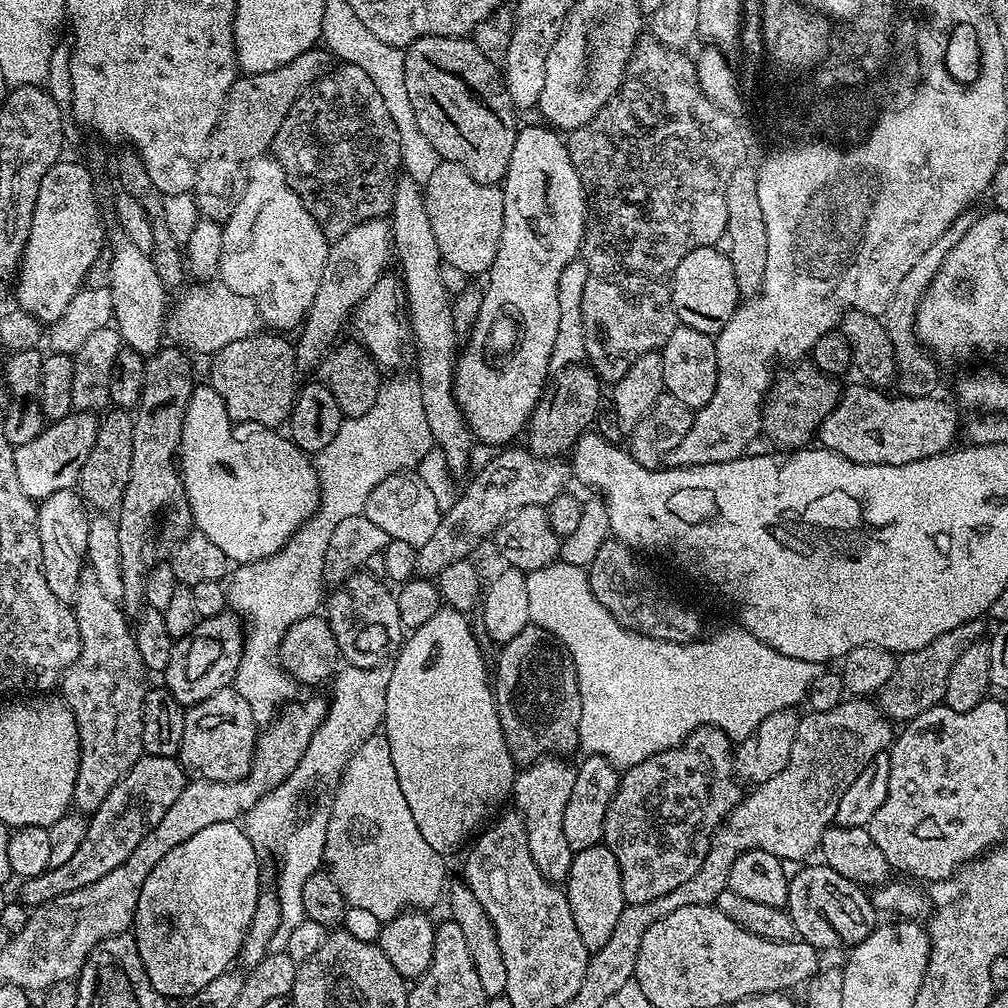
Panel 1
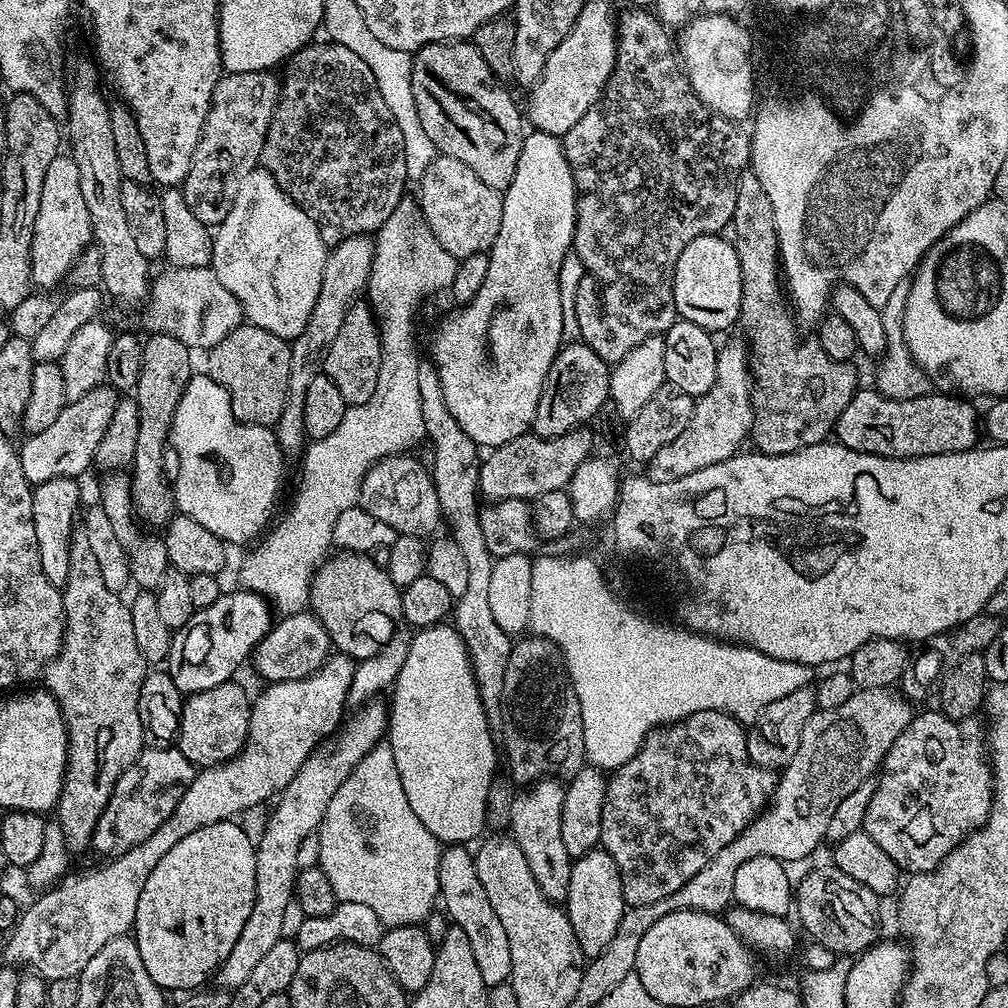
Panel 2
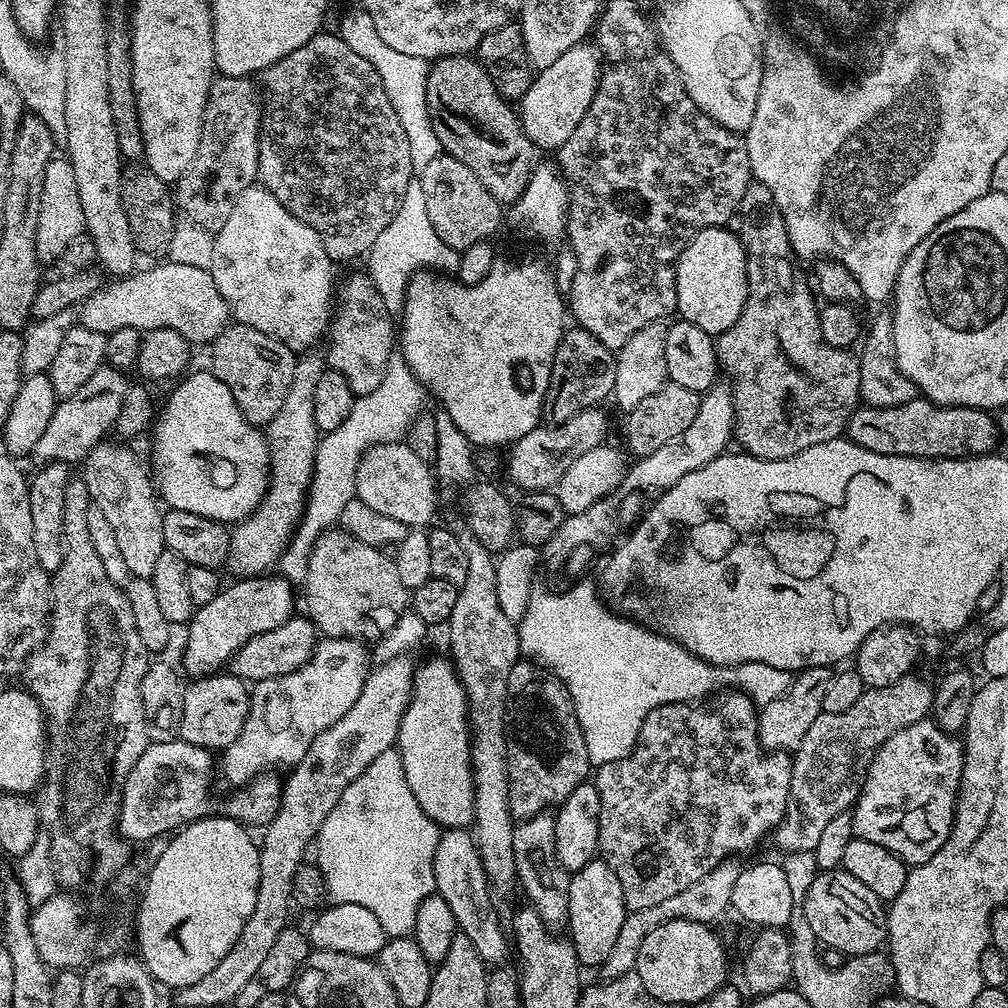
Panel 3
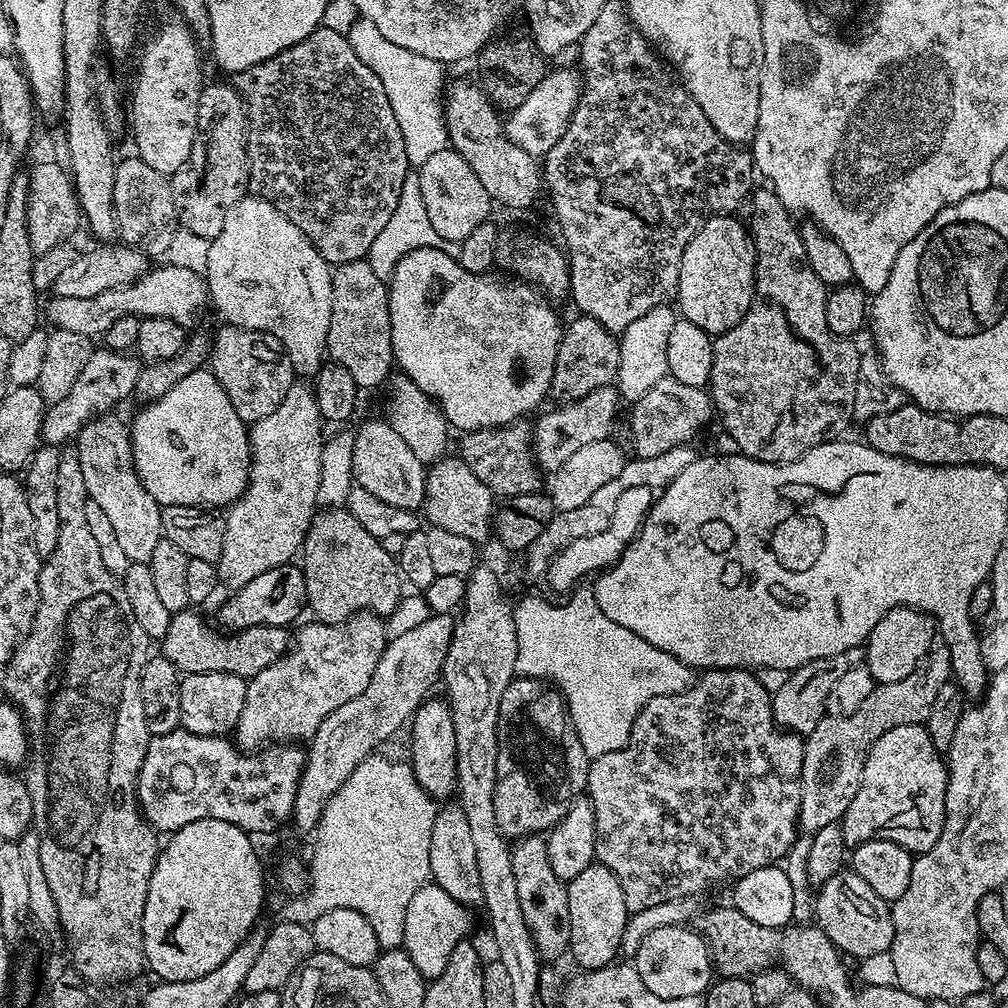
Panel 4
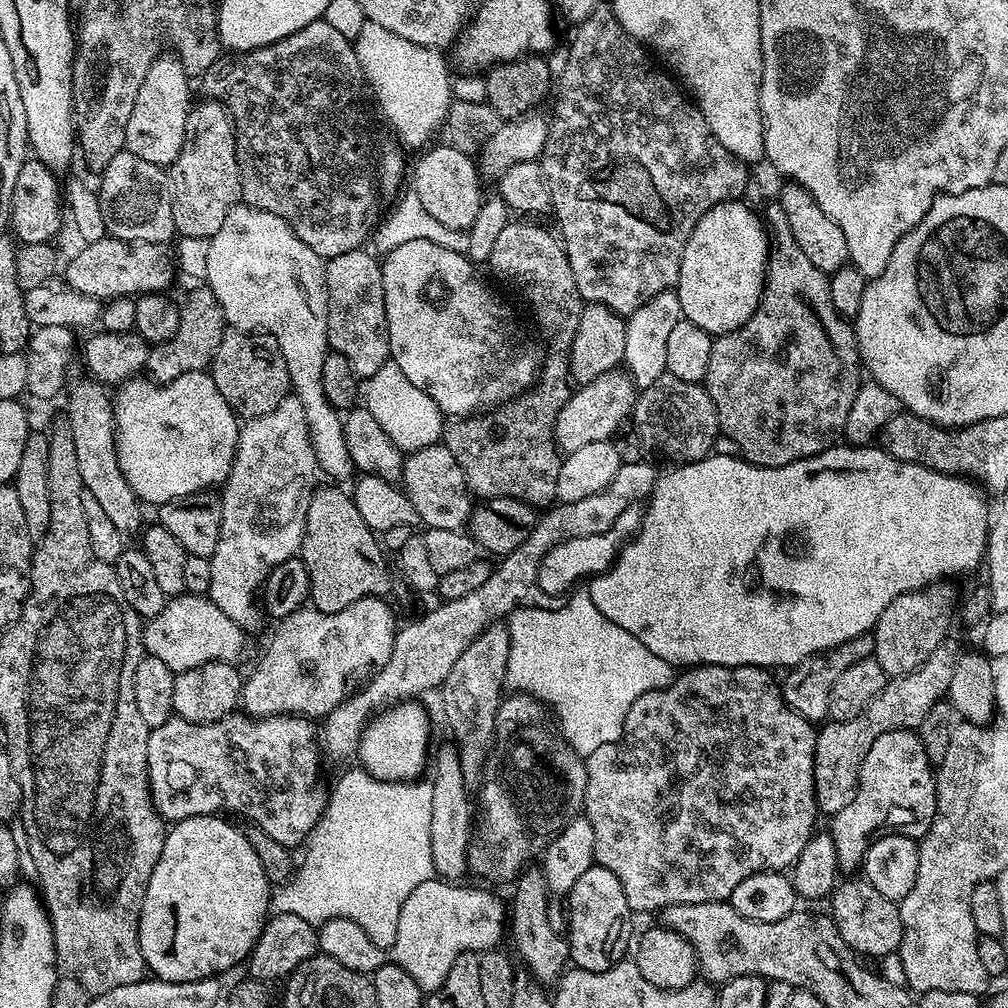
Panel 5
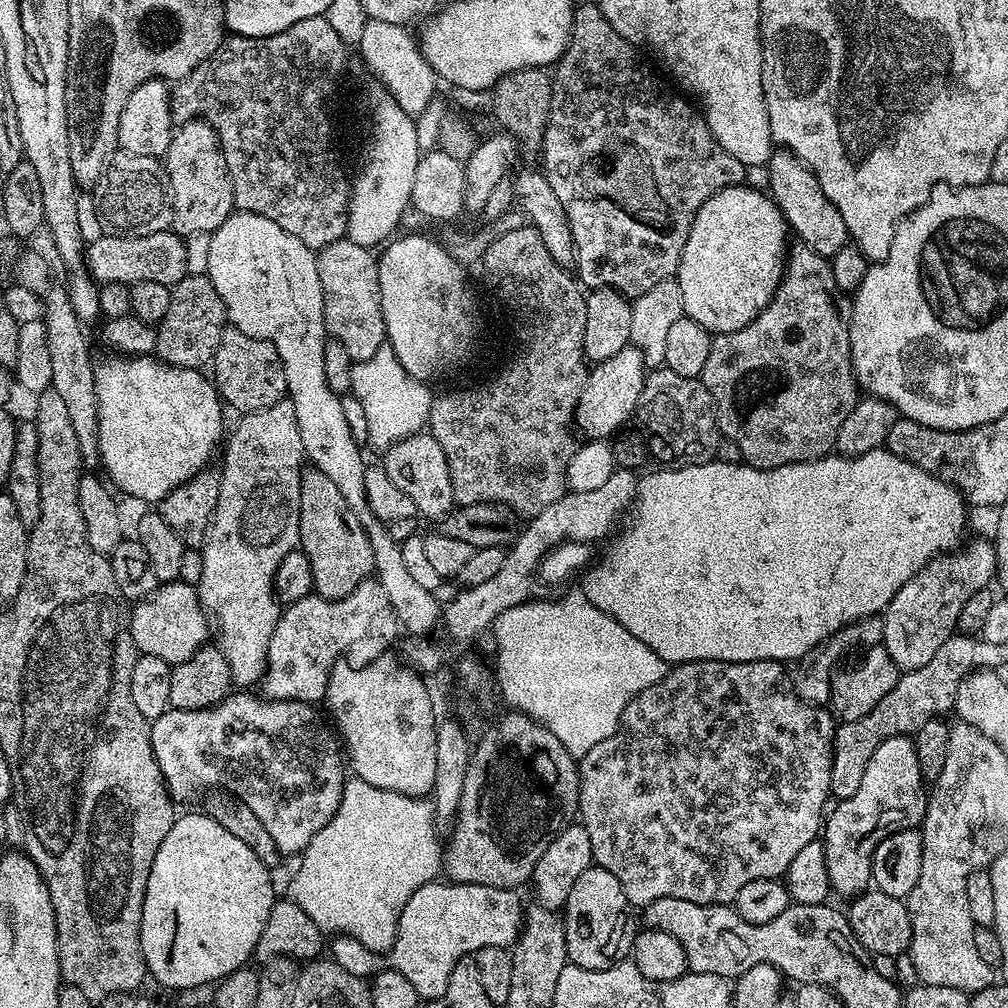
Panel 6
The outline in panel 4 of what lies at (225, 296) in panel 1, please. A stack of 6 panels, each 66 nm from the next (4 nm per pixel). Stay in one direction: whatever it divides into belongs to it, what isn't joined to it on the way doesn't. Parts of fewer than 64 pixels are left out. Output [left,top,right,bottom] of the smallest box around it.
[48,263,210,338]

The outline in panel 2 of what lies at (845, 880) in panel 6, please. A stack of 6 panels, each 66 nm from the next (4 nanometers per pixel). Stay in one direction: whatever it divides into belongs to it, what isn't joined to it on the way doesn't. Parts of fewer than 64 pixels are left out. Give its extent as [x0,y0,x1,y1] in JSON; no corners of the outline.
[863,710,992,872]

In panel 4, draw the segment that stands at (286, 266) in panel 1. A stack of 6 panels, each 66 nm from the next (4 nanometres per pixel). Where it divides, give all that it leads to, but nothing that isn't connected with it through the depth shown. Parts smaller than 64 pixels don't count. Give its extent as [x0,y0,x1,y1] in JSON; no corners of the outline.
[206,195,332,377]

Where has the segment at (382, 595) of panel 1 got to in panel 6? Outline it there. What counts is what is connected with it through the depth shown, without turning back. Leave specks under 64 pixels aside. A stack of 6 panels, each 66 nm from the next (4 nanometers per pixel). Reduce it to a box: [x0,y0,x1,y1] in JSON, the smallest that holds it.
[300,466,374,600]

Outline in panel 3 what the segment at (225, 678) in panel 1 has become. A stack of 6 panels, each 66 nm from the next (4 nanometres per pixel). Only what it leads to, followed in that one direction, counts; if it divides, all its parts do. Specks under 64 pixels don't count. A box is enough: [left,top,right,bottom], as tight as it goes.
[183,574,298,678]

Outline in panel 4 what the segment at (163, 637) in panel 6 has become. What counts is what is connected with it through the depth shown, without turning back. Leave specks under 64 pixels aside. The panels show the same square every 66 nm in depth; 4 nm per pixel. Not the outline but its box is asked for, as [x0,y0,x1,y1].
[162,610,290,678]

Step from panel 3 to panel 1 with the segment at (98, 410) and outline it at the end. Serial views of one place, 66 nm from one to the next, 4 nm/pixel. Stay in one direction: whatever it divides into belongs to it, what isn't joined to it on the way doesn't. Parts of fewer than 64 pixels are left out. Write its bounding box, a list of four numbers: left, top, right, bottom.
[14,411,99,502]

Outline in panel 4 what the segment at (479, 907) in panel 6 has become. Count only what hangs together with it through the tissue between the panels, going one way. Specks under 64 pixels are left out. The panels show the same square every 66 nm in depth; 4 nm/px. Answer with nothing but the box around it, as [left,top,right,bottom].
[402,882,472,982]

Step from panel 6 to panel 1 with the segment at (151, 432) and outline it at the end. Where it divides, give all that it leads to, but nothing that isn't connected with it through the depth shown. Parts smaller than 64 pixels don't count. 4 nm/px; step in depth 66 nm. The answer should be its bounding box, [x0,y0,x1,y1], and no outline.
[178,383,320,566]

